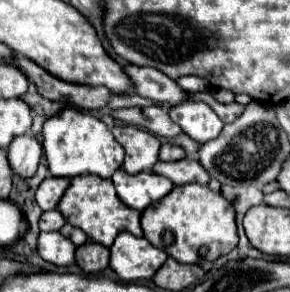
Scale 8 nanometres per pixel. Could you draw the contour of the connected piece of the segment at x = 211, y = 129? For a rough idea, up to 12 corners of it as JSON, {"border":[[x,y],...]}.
{"border":[[204,101],[170,107],[170,119],[198,143],[214,139],[222,119]]}

